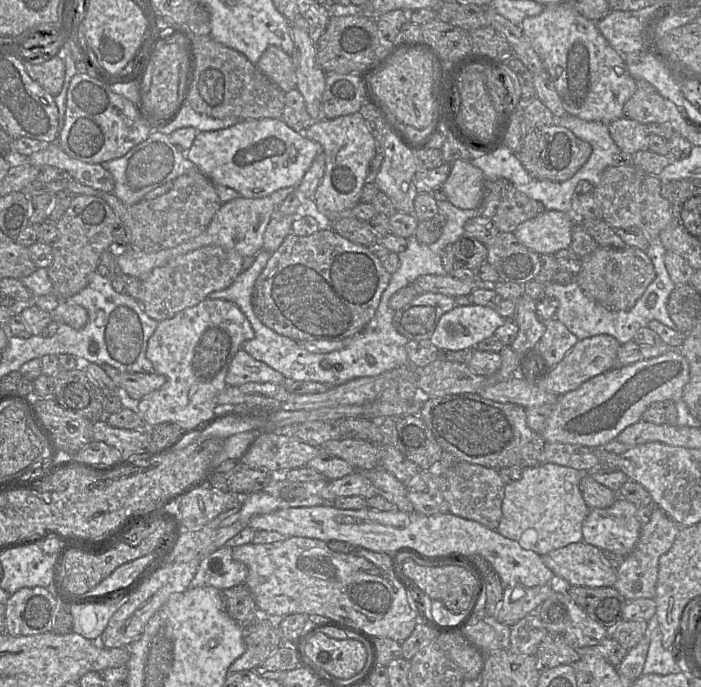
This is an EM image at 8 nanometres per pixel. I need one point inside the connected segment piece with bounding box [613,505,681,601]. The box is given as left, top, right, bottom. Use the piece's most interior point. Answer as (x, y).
(637, 576)

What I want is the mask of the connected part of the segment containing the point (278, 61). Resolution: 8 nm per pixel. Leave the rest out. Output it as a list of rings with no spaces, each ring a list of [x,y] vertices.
[[[269,46],[261,55],[256,67],[285,93],[297,86],[291,56],[277,46]]]

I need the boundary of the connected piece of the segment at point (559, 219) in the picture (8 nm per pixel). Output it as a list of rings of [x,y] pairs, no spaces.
[[[545,210],[519,224],[513,233],[522,245],[533,252],[554,255],[559,250],[569,249],[573,224],[572,214]]]

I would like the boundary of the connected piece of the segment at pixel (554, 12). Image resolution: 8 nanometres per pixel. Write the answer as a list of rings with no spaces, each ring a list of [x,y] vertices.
[[[567,2],[543,6],[539,15],[525,17],[521,28],[549,74],[567,114],[607,124],[624,117],[623,107],[636,92],[636,80],[630,75],[626,63],[599,31],[596,22],[583,17]]]

